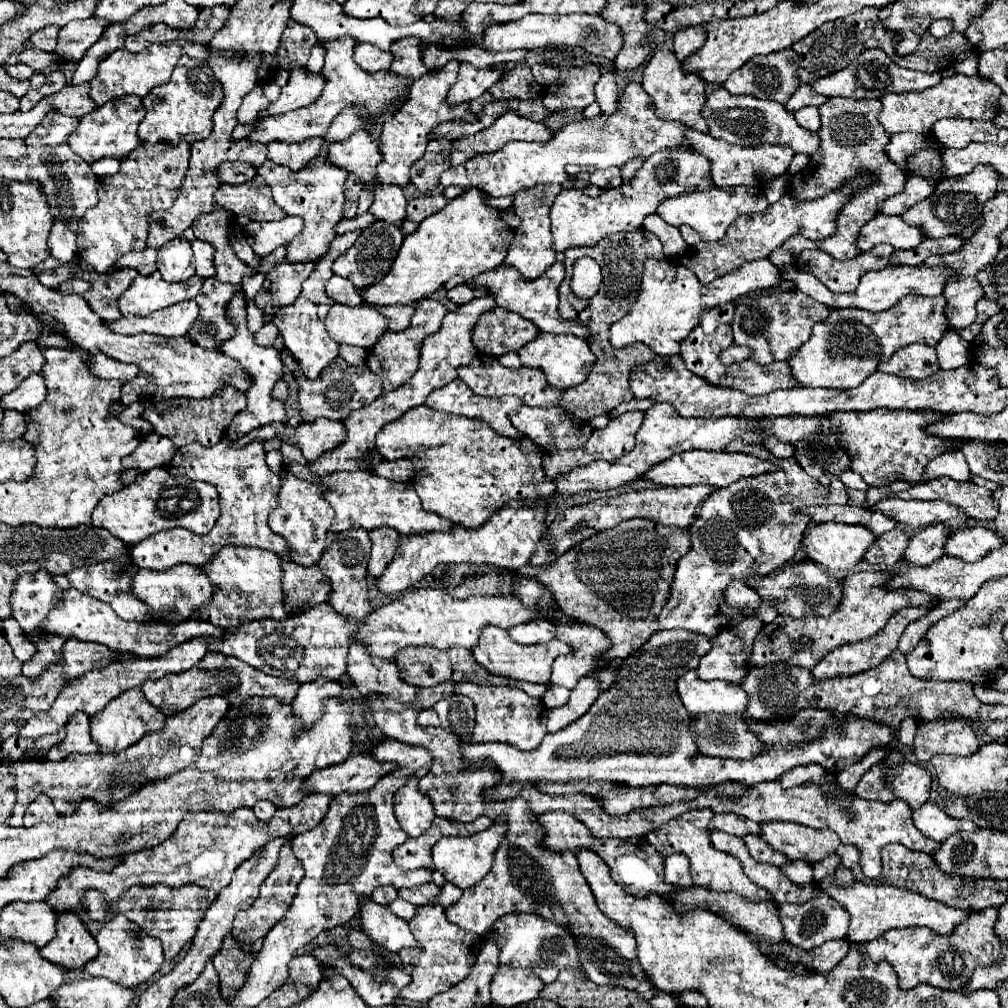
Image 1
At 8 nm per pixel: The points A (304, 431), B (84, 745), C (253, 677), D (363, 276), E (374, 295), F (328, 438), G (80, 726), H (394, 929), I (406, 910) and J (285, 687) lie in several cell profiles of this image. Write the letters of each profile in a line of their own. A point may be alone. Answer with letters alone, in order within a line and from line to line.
A F
B G
C J
D
E
H
I

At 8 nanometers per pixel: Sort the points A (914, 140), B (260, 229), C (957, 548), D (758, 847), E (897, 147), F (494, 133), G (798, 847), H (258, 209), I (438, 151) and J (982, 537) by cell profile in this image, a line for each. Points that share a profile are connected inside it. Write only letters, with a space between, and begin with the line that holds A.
A E
B
C J
D
F
G
H
I

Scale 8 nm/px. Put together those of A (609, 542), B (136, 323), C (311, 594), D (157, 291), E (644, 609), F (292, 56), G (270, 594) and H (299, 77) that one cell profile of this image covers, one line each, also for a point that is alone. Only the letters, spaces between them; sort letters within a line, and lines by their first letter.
A E
B
C
D
F
G
H

